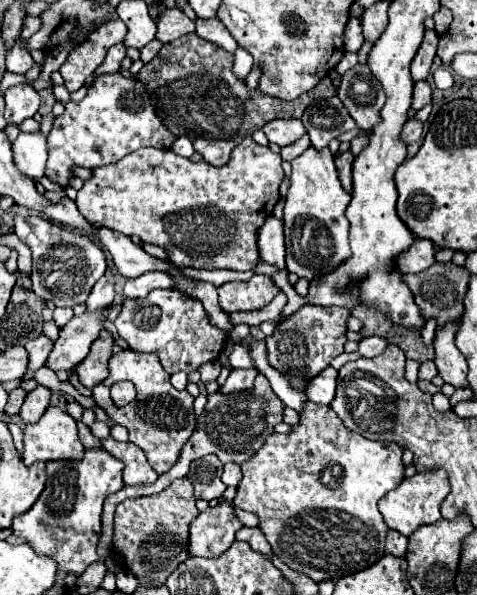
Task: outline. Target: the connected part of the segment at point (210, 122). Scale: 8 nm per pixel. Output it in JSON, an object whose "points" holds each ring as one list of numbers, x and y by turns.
{"points":[[186,34,164,44,158,56,138,72,138,80,148,86,150,102,168,130,176,136,188,136,194,142,196,152,212,166,224,166,230,160,230,152,270,120,300,118,314,96,330,98,336,94,330,76,324,76,312,92,306,92,292,102,272,98,262,90,250,90,244,80,238,80,232,72,232,62,232,52,202,40,198,34]]}

